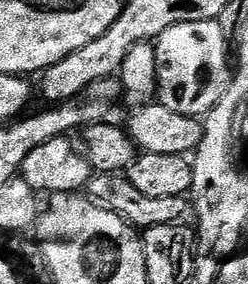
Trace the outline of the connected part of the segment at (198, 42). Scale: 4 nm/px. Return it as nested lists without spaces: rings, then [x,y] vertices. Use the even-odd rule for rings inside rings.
[[[220,22],[178,23],[170,27],[170,31],[162,31],[154,44],[158,55],[156,91],[159,104],[170,107],[170,111],[178,111],[178,115],[203,118],[214,107],[214,103],[222,99],[230,80],[230,41],[224,36]]]

